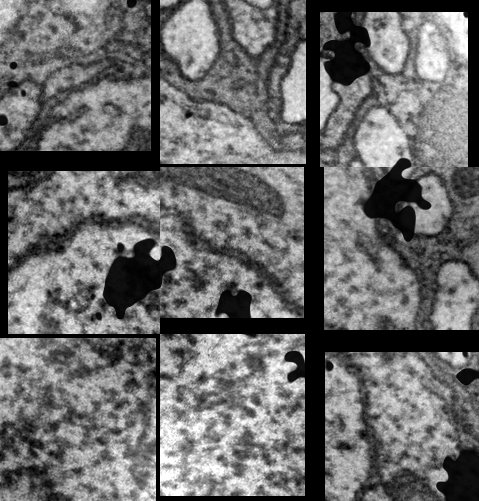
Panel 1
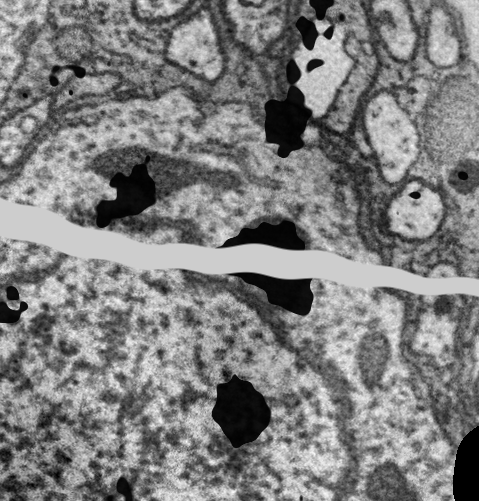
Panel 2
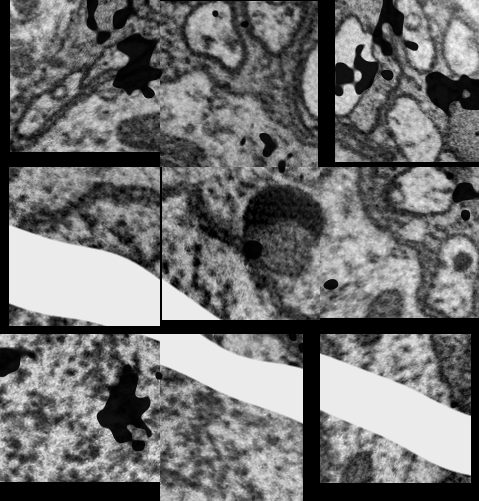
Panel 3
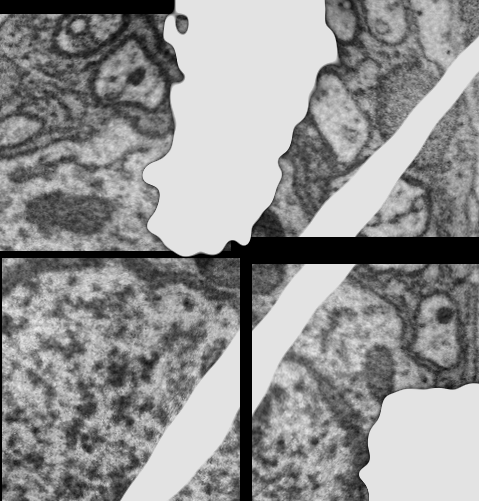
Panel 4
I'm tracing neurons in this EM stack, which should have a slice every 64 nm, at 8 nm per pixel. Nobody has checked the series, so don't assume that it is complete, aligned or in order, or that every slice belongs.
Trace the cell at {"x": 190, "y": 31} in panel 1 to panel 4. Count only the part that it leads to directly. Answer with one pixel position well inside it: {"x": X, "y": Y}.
{"x": 125, "y": 77}

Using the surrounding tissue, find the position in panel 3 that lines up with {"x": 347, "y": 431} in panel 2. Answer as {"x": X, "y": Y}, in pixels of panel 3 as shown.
{"x": 328, "y": 431}

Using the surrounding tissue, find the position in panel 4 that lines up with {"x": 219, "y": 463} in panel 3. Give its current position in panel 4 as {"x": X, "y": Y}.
{"x": 277, "y": 477}

